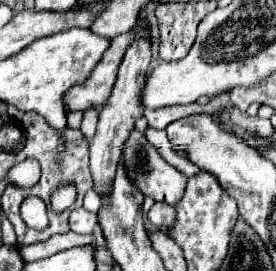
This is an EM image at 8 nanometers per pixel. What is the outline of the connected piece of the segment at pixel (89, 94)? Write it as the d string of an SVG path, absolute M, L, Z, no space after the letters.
M130 30L112 40L110 50L106 50L102 62L94 68L94 74L90 74L90 78L82 82L82 86L74 86L74 90L66 92L66 98L64 98L66 108L88 110L88 108L98 108L106 104L114 88L118 68L126 54L126 46L130 46L134 38L138 38L138 32Z

